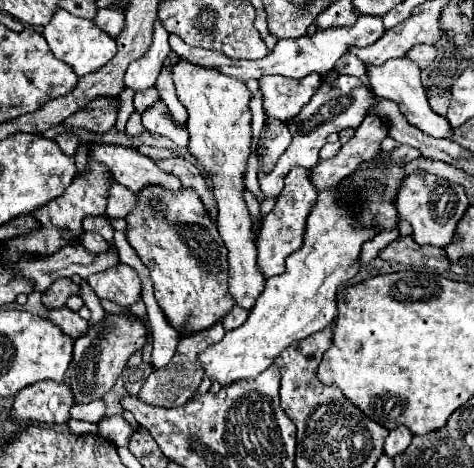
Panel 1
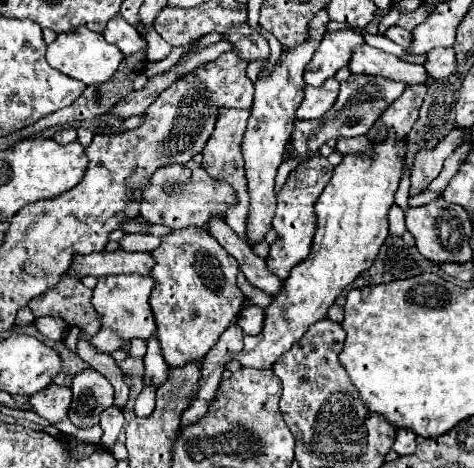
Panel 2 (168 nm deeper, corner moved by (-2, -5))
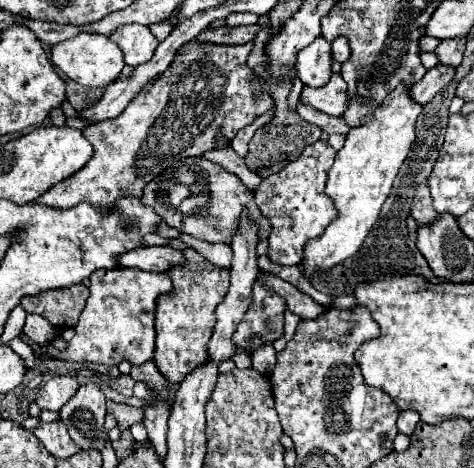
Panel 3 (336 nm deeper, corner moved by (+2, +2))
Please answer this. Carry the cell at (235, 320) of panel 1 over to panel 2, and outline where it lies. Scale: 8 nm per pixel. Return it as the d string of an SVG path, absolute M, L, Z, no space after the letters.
M248 305L242 309L240 313L240 319L236 321L240 325L240 329L246 333L246 335L256 335L260 333L262 329L262 319L264 319L264 309L262 307L256 307L256 305Z

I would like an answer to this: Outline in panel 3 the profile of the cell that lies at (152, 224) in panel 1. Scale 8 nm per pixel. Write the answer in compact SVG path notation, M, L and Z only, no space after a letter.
M192 248L184 250L184 256L188 256L188 264L184 268L172 268L172 272L168 272L168 276L172 278L172 284L174 284L174 292L170 292L168 296L162 296L158 300L158 308L156 308L154 364L158 366L158 370L162 372L162 376L170 384L180 384L194 368L208 362L208 358L210 358L208 356L208 340L212 338L212 332L214 332L214 326L216 326L216 314L214 312L216 312L216 306L220 304L220 300L226 296L226 290L228 290L228 270L208 264Z

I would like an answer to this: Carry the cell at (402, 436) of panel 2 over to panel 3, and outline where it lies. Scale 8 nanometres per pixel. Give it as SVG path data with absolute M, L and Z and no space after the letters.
M404 410L404 412L400 412L400 416L398 416L398 430L402 432L402 434L412 434L414 432L414 428L416 428L416 424L420 422L420 416L418 416L418 412L414 412L414 410Z

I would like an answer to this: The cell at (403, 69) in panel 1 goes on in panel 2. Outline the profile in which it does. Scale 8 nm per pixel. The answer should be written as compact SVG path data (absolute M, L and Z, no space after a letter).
M370 45L358 47L358 51L354 51L354 55L350 59L350 71L400 81L406 87L426 85L426 79L428 79L424 65L416 65L410 61L398 59L396 55L390 55L382 49L374 49Z

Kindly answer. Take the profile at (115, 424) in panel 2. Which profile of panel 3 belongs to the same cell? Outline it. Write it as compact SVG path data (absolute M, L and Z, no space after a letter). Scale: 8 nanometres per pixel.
M108 400L108 410L116 416L118 426L130 428L132 424L144 422L144 410L142 408L134 408L134 406L128 406L128 404L118 404L118 402Z

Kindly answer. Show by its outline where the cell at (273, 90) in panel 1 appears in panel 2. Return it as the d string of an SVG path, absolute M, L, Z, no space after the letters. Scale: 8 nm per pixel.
M330 77L324 85L320 87L304 87L304 99L296 111L296 119L318 119L332 107L338 95L338 81Z

